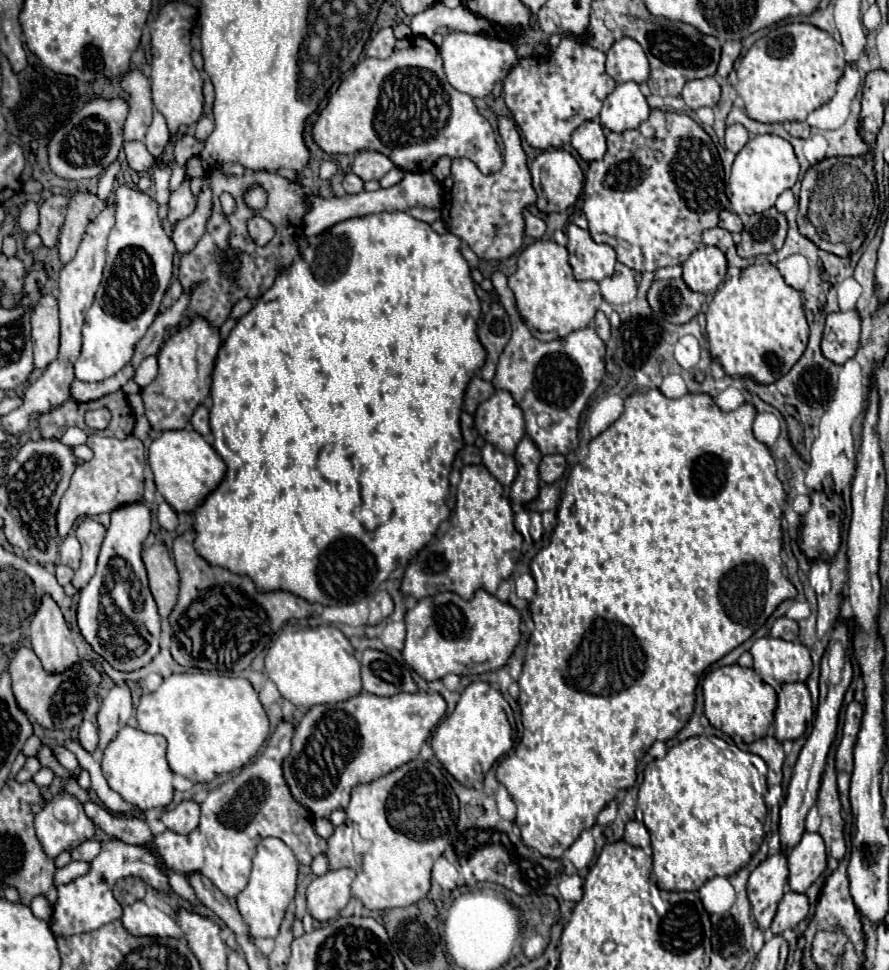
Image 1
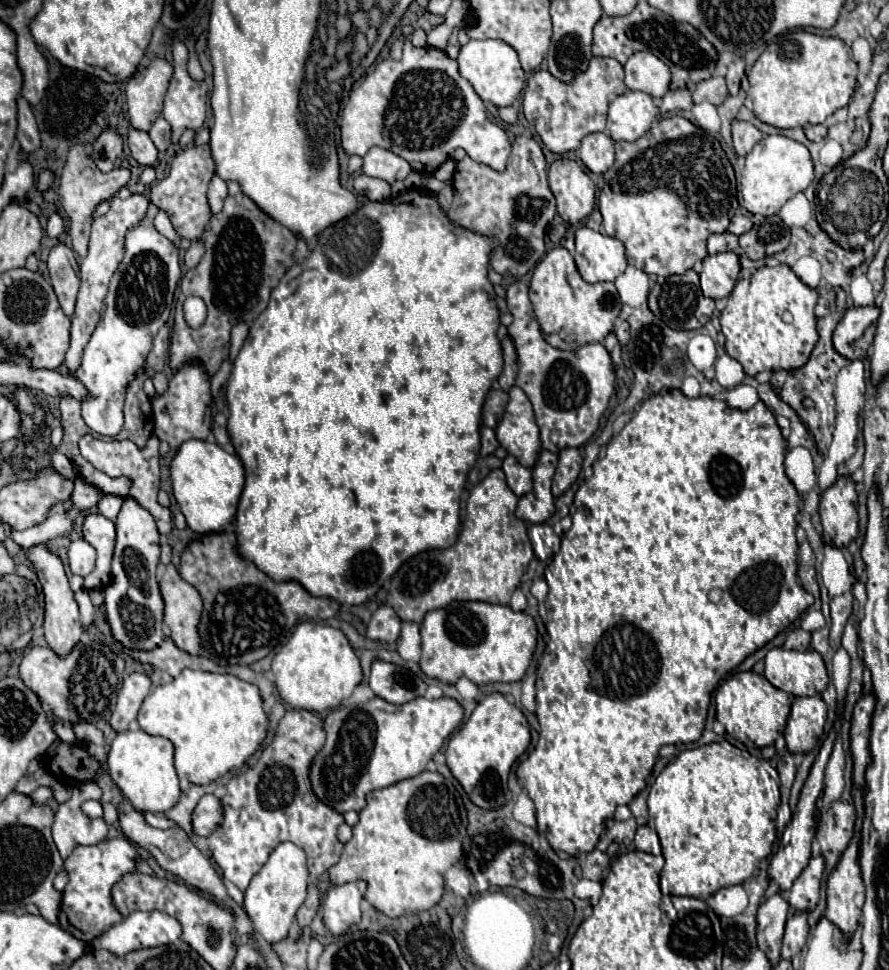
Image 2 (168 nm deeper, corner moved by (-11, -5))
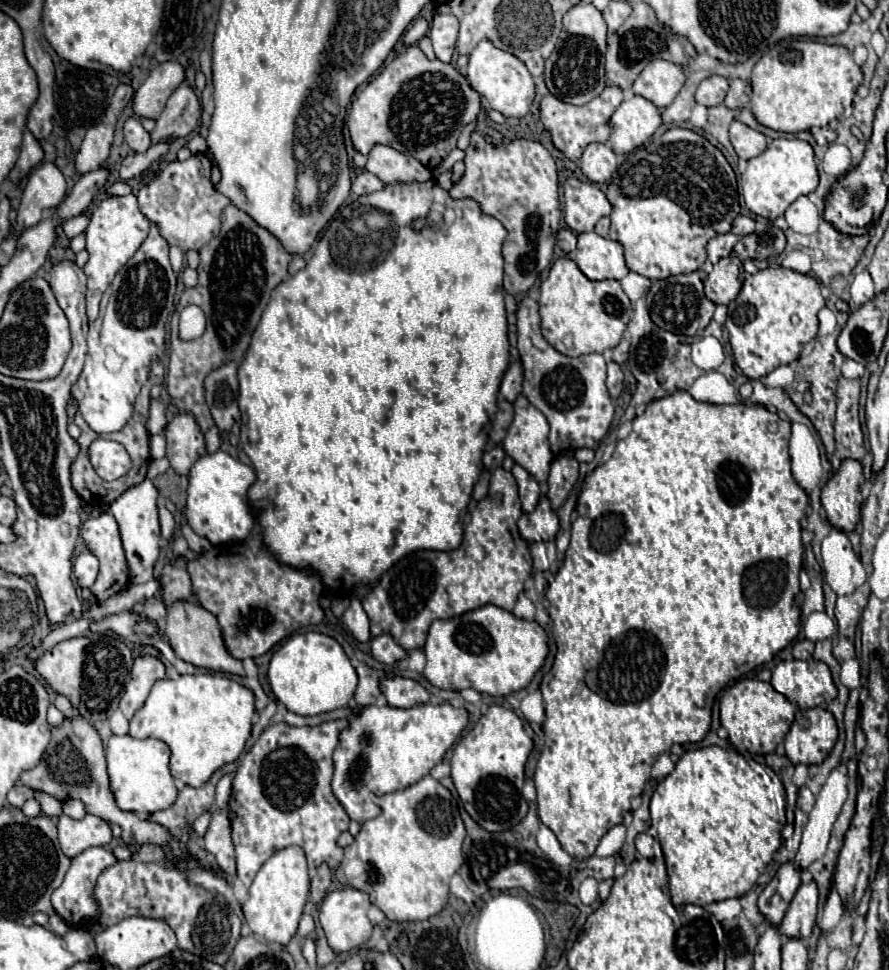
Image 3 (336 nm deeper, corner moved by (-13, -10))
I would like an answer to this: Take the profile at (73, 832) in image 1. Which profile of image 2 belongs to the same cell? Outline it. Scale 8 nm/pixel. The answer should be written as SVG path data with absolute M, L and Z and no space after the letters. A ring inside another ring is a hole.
M95 783L74 784L84 787L85 792L75 789L71 800L61 804L59 810L55 812L55 822L53 822L53 840L59 848L59 854L67 858L73 848L77 846L91 846L99 844L101 840L107 838L107 824L103 818L87 818L79 806L83 799L100 799L102 796L101 789Z

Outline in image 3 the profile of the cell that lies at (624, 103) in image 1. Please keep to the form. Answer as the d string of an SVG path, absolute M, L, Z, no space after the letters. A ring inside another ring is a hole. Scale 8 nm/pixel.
M633 95L617 107L609 125L611 137L607 145L615 153L627 153L641 147L657 131L661 125L661 115L659 109L645 97Z

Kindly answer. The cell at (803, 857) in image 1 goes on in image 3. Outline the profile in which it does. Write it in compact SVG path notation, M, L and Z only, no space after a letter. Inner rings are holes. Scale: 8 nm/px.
M809 881L809 883L803 883L783 921L781 921L781 931L789 937L789 935L797 935L799 939L805 939L809 937L813 925L815 925L815 915L817 915L817 897L819 897L819 891L817 891L817 885L815 881Z

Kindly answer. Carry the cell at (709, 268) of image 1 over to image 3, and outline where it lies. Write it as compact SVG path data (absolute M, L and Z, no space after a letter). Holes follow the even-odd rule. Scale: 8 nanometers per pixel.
M735 255L719 259L705 279L705 295L713 303L729 305L743 285L743 265Z

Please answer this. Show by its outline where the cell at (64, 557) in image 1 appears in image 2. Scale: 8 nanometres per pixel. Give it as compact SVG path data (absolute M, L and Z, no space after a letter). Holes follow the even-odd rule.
M73 540L69 546L69 568L73 574L87 576L95 568L95 548L85 540Z

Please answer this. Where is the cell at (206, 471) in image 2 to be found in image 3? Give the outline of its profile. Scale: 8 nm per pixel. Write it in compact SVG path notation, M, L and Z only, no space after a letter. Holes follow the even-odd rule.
M215 451L201 455L189 471L189 487L187 487L187 507L185 517L191 529L209 539L213 545L241 541L253 529L253 511L247 501L247 489L255 481L255 471L227 455L225 451Z

